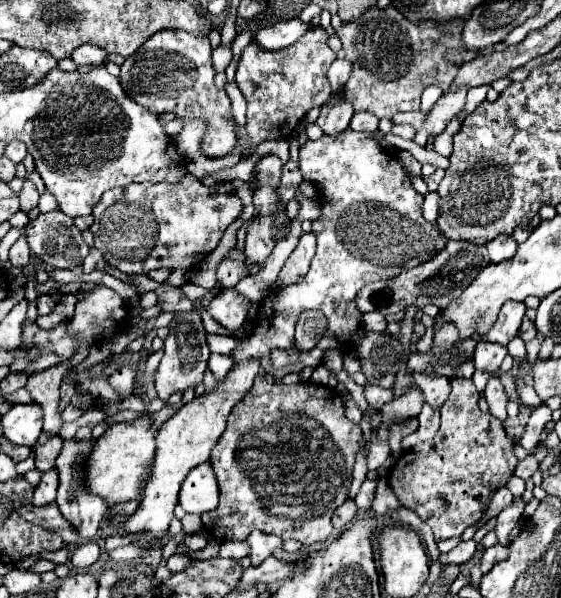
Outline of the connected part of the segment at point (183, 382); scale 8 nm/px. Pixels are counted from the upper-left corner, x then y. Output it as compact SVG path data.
M172 323L170 333L164 339L164 357L160 361L160 367L156 371L156 391L162 401L168 401L174 393L184 393L190 387L196 387L202 383L206 373L206 361L210 357L208 345L206 345L206 329L198 323Z

